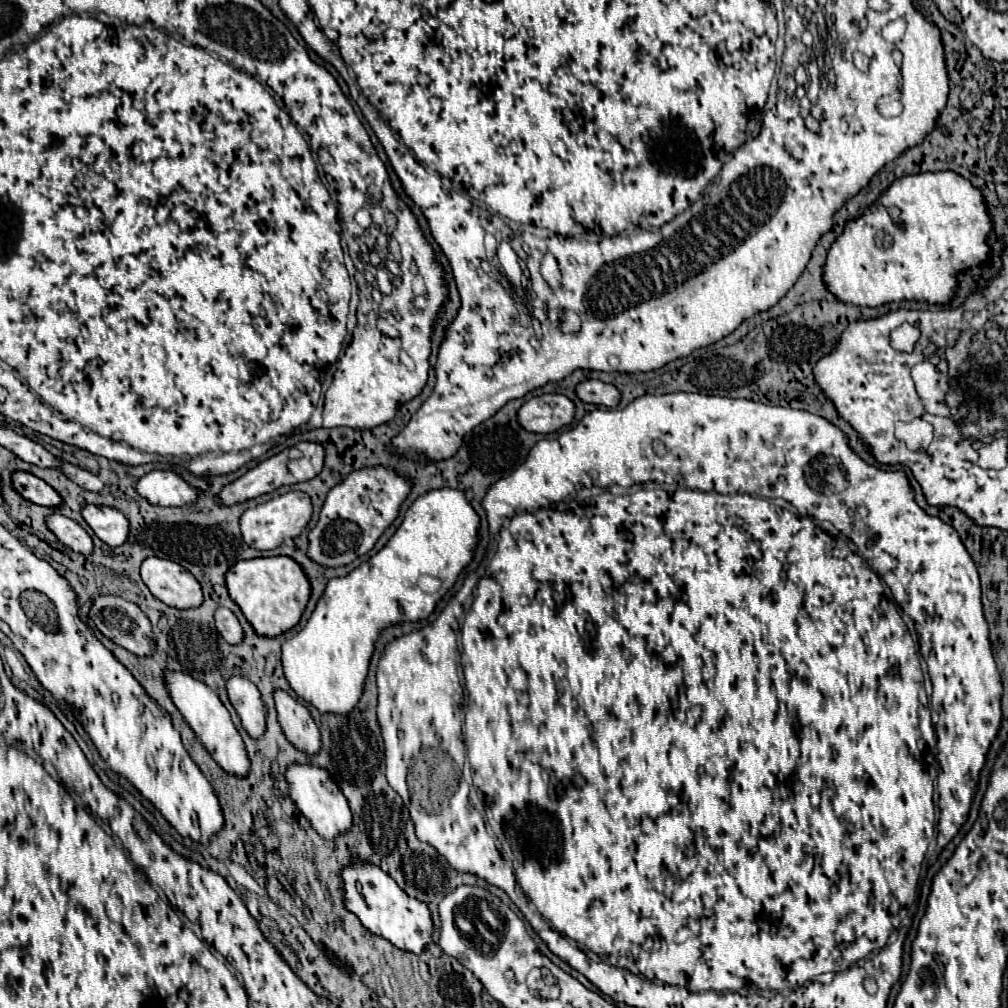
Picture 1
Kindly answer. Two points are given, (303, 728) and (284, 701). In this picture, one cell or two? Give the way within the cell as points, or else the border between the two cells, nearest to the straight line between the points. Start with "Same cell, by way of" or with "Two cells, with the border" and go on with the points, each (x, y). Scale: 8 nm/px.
Same cell, by way of (294, 721)

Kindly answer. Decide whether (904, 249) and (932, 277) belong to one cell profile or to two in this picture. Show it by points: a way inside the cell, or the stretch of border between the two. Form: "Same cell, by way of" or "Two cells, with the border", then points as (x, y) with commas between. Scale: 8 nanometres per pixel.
Same cell, by way of (917, 266)

